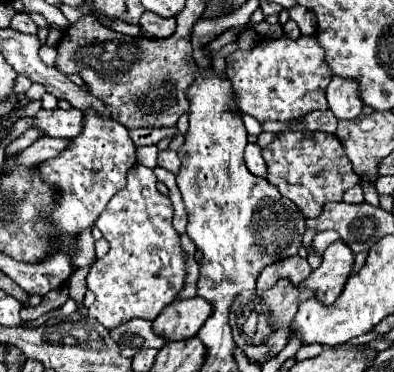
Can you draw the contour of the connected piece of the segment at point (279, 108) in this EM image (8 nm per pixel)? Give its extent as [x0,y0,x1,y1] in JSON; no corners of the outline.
[225,35,333,123]

